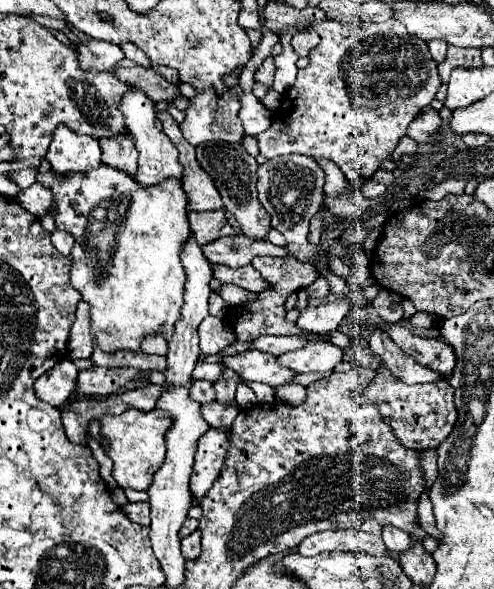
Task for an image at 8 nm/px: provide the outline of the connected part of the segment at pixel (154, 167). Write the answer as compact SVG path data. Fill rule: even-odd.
M128 85L128 91L120 97L118 101L118 111L124 115L124 125L128 129L128 133L132 135L136 149L140 153L138 159L138 171L136 171L136 181L140 181L140 185L158 185L162 179L166 177L182 177L182 169L180 163L176 161L178 149L172 145L172 141L154 125L156 121L156 109L154 109L154 101L138 87Z

